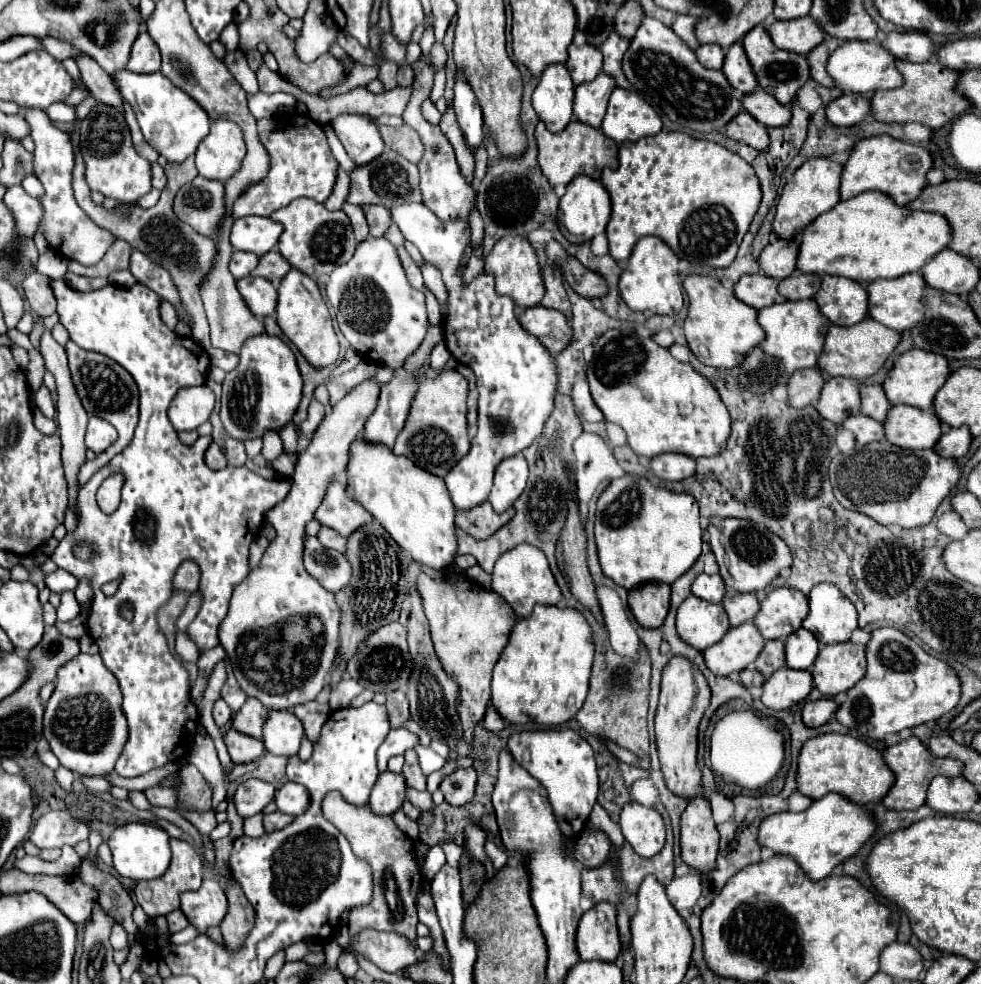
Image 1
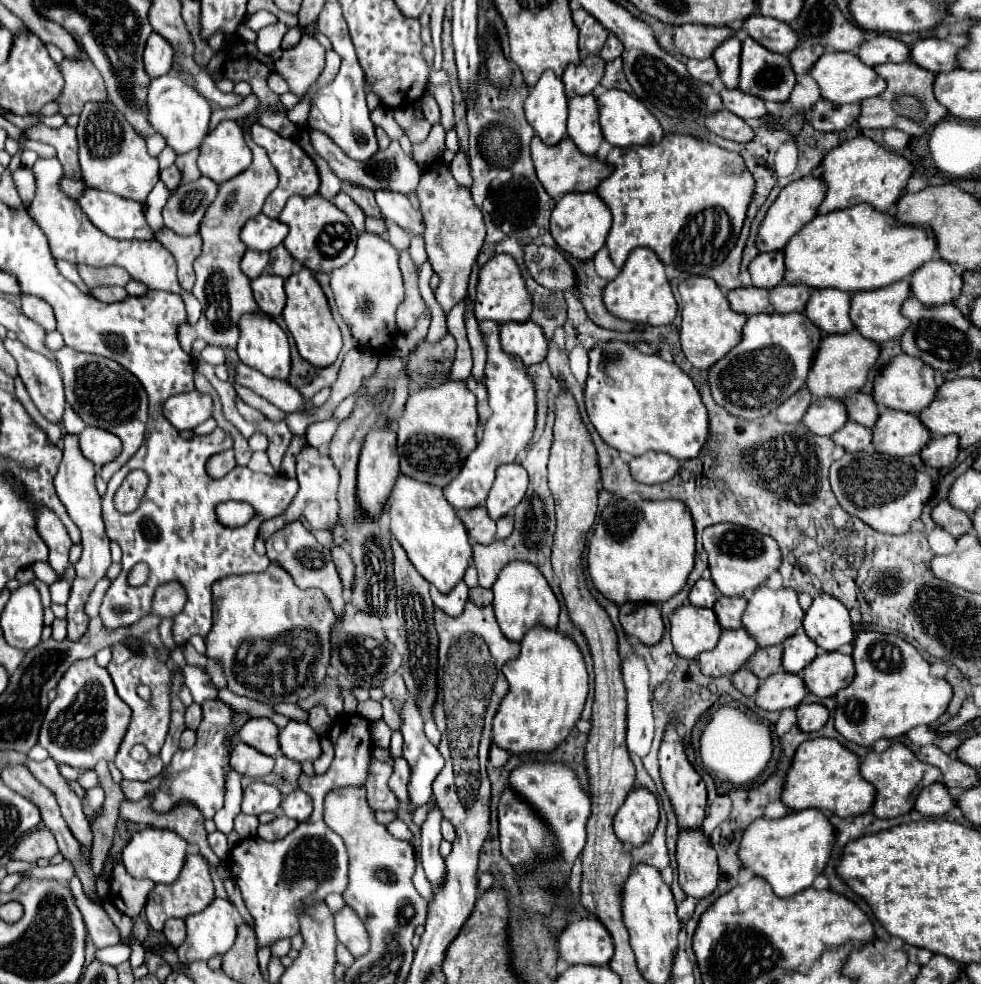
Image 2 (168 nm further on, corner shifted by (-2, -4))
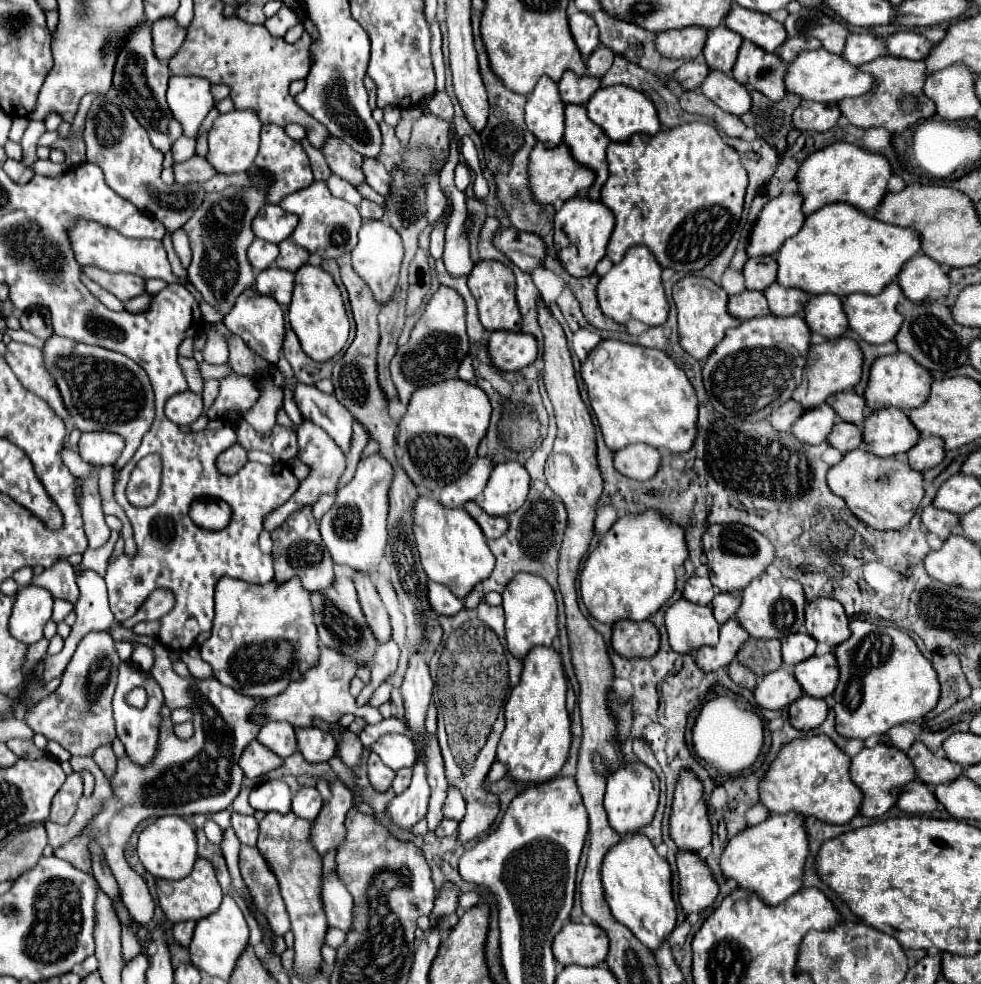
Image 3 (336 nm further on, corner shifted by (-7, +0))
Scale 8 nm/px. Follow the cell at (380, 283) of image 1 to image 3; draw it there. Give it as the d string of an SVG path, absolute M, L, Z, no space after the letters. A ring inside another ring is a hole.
M364 222L358 234L358 244L354 248L354 252L350 254L350 262L354 272L368 284L368 288L374 294L374 300L380 308L384 308L398 286L398 276L400 276L400 266L402 266L402 258L404 258L404 248L402 248L402 238L398 238L398 232L380 222Z

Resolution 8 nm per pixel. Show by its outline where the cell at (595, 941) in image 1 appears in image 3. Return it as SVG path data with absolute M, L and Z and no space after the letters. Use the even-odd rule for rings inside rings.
M568 922L552 944L554 956L562 966L600 966L606 960L608 948L608 934L600 926L576 922Z

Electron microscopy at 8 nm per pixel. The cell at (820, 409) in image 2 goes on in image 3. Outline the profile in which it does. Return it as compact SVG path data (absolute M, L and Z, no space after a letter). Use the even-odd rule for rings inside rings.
M822 404L814 410L806 410L798 422L792 426L792 434L806 444L818 444L824 442L834 426L834 422L838 420L836 412L832 406Z

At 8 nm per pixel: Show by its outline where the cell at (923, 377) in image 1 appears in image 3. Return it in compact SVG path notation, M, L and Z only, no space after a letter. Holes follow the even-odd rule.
M898 352L898 354L882 356L872 364L864 398L872 410L896 406L896 408L902 408L908 412L908 410L918 408L926 402L926 398L930 394L930 386L932 386L932 374L924 366L920 366L910 354Z

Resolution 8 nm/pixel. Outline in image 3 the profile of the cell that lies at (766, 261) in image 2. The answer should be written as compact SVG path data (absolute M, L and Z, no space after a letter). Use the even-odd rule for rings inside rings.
M774 256L748 258L742 272L746 276L746 288L764 292L778 276L778 262Z

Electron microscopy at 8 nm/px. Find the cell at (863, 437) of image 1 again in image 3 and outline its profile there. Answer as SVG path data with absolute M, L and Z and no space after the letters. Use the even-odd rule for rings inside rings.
M840 420L840 422L834 424L834 430L830 432L828 442L830 442L830 446L834 446L834 448L838 448L842 454L846 454L846 452L850 452L850 450L860 448L860 446L864 444L862 438L864 438L864 436L862 436L862 430L860 430L858 426Z

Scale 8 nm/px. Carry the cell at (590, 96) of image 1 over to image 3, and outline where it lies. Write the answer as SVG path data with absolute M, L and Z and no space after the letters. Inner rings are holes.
M568 104L564 122L566 122L564 142L570 146L574 160L596 172L596 180L588 190L588 196L598 200L600 190L608 178L606 146L610 144L610 140L606 138L604 130L598 124L590 122L584 106Z

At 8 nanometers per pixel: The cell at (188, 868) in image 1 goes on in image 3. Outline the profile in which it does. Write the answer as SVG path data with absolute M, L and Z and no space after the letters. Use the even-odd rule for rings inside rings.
M196 858L192 872L182 878L182 880L156 880L156 896L160 902L160 908L166 916L166 922L176 924L176 922L184 922L184 920L200 920L206 918L208 914L212 914L220 902L222 902L222 888L216 880L216 872L212 862L208 862L206 858Z

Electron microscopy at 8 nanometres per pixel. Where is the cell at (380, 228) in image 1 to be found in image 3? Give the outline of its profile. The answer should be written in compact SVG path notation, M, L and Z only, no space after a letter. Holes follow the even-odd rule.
M330 138L326 142L326 146L322 148L322 154L326 156L330 170L336 176L340 176L342 180L350 182L356 188L362 182L366 182L366 178L362 174L362 154L358 154L356 150L346 146L346 142L342 142L340 138Z

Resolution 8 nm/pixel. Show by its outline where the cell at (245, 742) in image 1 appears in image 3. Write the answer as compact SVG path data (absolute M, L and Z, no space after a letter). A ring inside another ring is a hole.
M252 740L240 758L240 768L244 770L244 774L248 778L256 778L262 776L278 766L282 766L282 758L278 754L274 754L272 750L268 750L266 746L262 746L258 740Z

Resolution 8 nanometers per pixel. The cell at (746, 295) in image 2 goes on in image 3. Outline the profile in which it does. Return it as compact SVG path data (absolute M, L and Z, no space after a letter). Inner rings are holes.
M746 288L744 292L730 296L728 312L740 320L746 320L748 316L766 316L770 314L770 308L764 292Z

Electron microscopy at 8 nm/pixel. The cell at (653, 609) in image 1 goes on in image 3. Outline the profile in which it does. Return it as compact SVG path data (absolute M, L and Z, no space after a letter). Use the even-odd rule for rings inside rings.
M618 620L614 624L612 646L618 654L632 658L632 656L654 656L660 646L660 632L652 620Z

